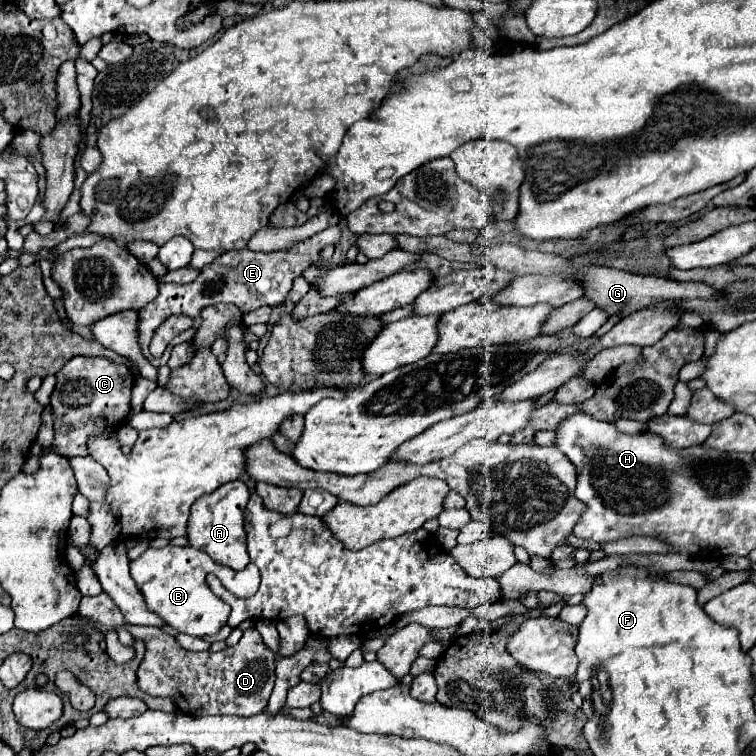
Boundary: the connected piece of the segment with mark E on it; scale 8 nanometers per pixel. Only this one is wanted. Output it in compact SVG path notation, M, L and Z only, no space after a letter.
M332 226L332 228L326 228L326 230L322 230L320 234L308 238L308 240L296 242L296 244L292 244L292 248L286 248L286 250L280 250L280 252L252 252L248 248L230 250L230 252L218 256L216 260L212 260L210 264L206 264L200 270L200 276L192 284L184 284L182 286L182 284L160 282L160 294L156 296L156 300L152 300L150 304L146 304L140 310L138 332L140 332L140 348L144 352L144 358L150 364L154 364L156 368L168 364L172 348L182 344L182 342L190 342L194 338L194 334L196 334L196 326L192 330L186 330L180 336L176 336L170 342L170 346L166 348L164 356L158 358L158 360L148 350L156 328L172 314L186 314L186 316L194 318L196 324L200 324L198 322L200 320L200 308L206 308L210 304L222 302L222 292L232 292L232 304L236 304L242 312L252 312L252 310L256 310L256 308L264 305L274 307L281 304L285 301L287 294L292 288L292 280L296 276L300 276L308 266L318 262L320 250L324 246L338 244L338 238L340 238L340 228Z

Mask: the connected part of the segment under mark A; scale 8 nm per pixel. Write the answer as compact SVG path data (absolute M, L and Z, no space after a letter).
M236 480L220 486L216 492L194 502L186 532L188 546L204 550L220 566L242 570L250 562L246 552L246 536L244 536L244 508L248 504L248 498L250 498L248 486Z

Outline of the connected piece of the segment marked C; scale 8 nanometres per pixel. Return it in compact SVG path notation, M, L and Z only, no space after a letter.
M104 356L70 358L62 370L56 372L56 388L50 402L54 418L54 454L64 458L86 456L86 442L92 434L116 428L118 420L126 420L132 386L134 374L124 364L116 364Z

